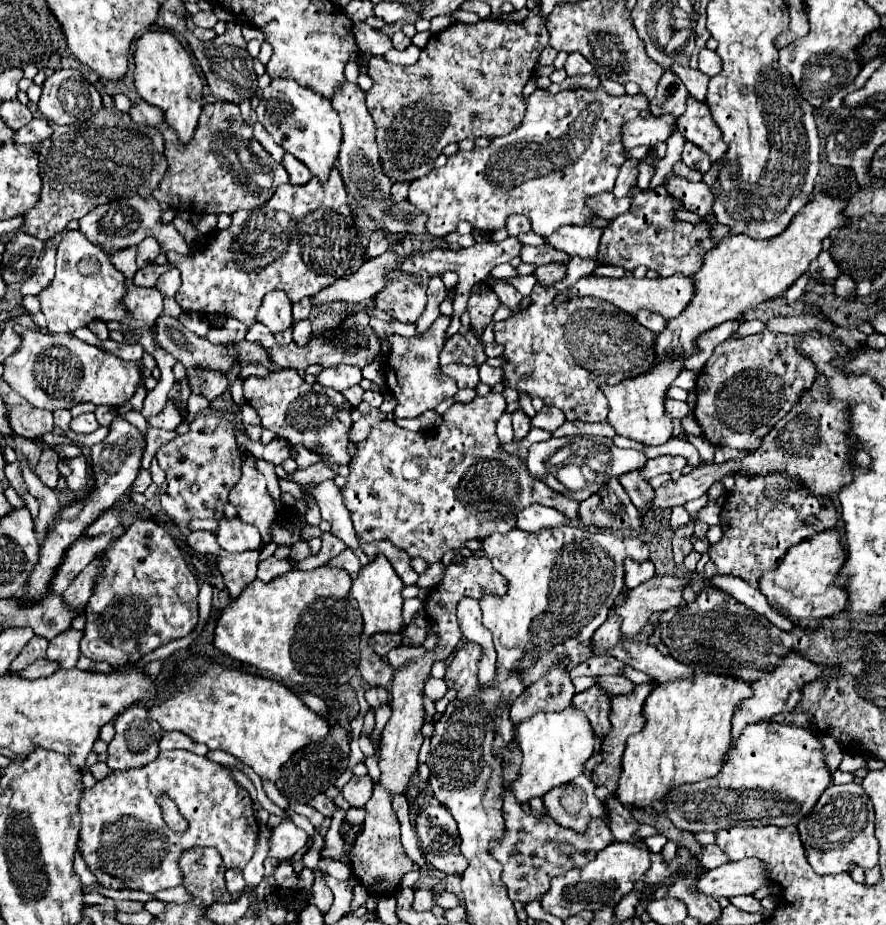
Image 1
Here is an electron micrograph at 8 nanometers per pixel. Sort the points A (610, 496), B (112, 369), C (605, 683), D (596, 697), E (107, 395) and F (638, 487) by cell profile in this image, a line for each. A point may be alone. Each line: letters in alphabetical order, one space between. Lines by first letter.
A
B E
C
D
F

